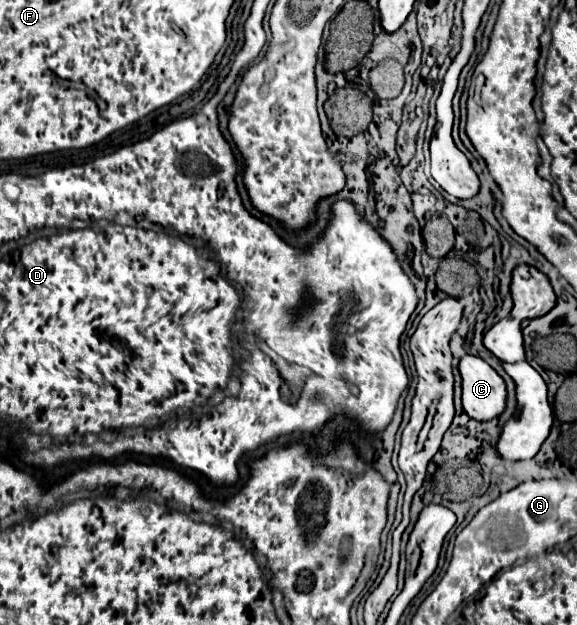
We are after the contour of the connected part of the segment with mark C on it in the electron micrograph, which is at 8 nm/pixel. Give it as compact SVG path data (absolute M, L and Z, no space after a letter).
M463 356L459 360L461 374L461 404L469 418L491 420L505 410L505 382L481 358Z

